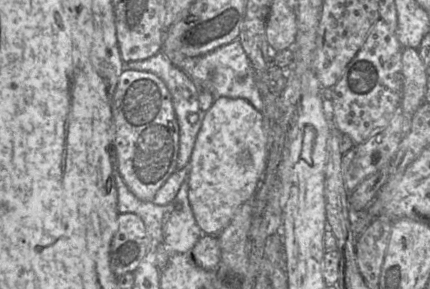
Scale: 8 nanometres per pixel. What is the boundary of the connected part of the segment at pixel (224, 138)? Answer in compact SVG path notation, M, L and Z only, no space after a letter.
M219 97L216 98L212 106L205 112L205 116L202 121L201 128L197 135L193 152L189 161L189 172L187 176L188 181L188 200L193 211L195 220L203 231L204 235L218 236L218 234L230 223L236 210L245 202L252 201L259 186L262 182L262 177L265 172L267 161L267 135L264 131L264 115L255 109L247 100L243 98L228 98Z

